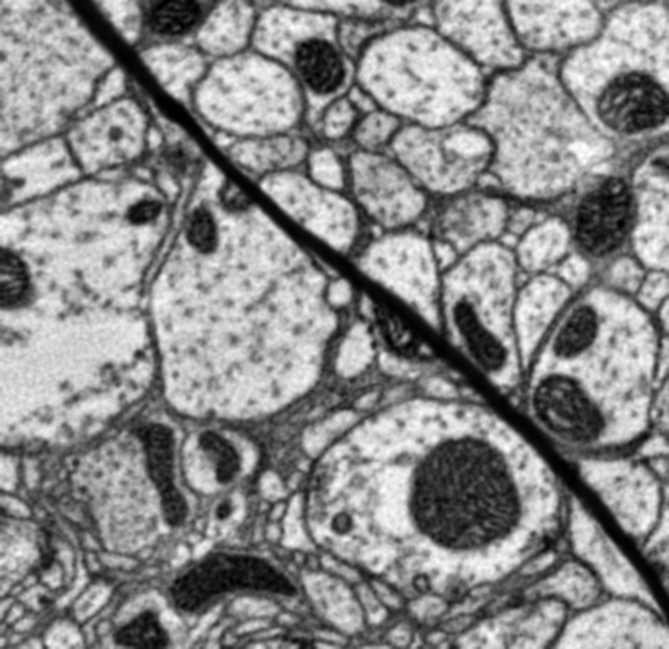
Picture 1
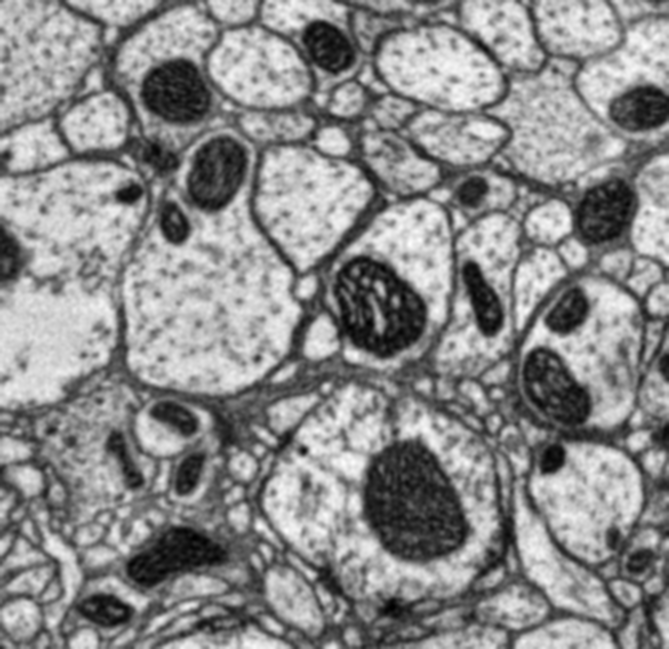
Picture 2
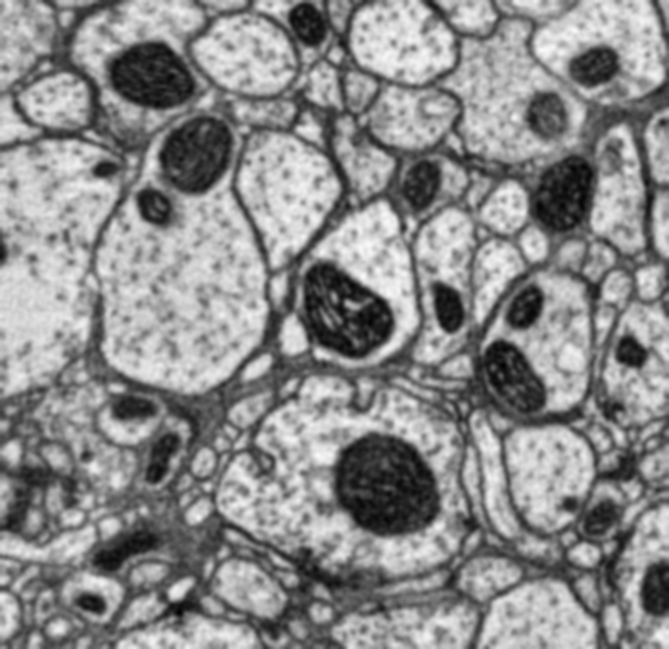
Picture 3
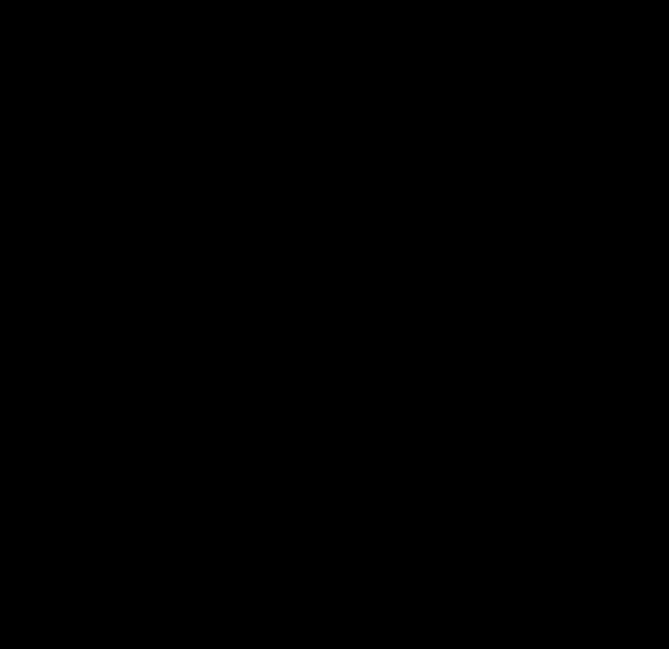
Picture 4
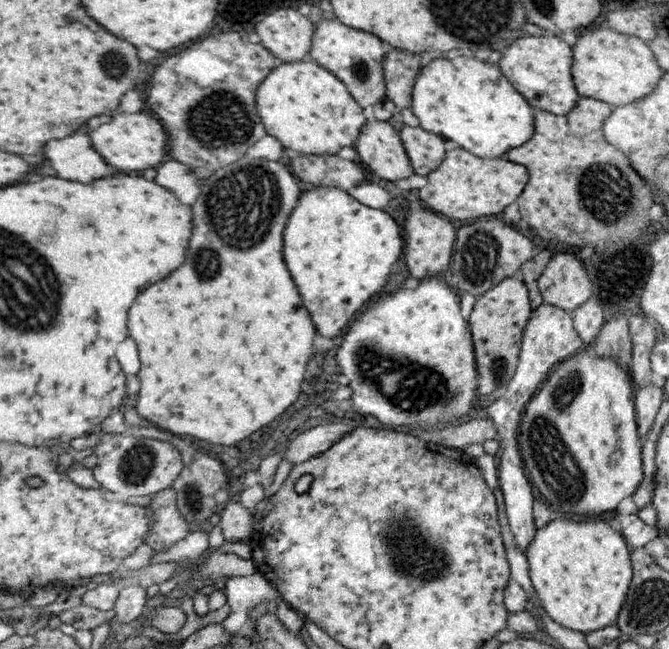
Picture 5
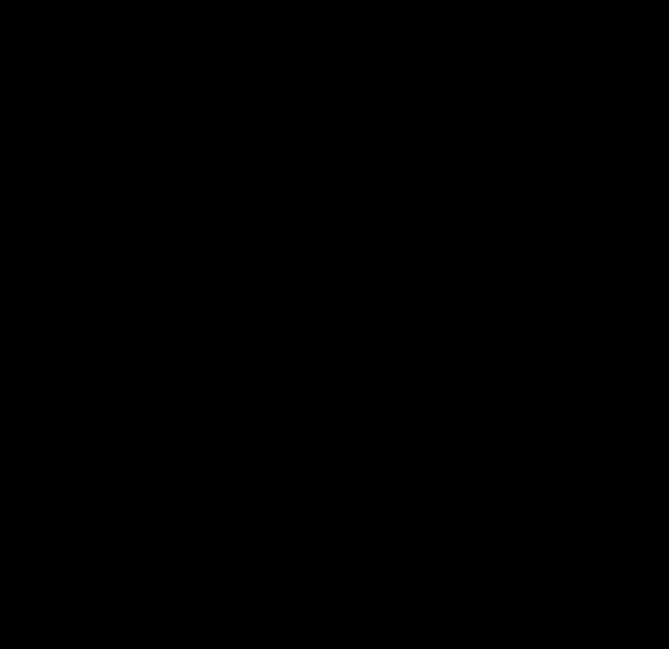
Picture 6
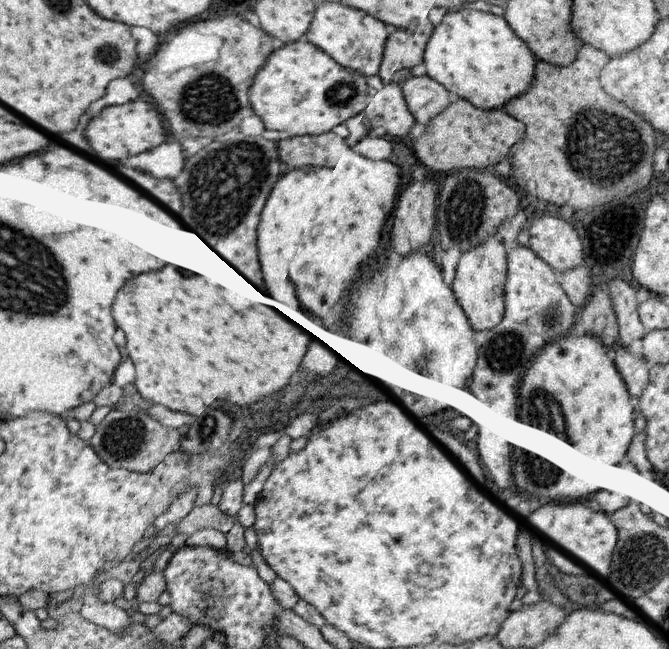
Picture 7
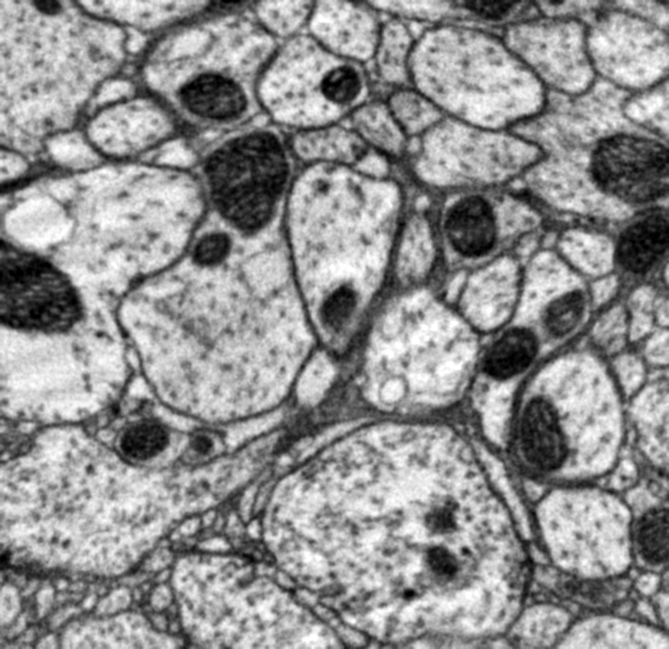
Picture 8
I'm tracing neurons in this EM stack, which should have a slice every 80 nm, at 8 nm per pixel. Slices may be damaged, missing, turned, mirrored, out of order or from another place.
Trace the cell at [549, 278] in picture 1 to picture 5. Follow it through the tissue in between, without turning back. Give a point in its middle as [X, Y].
[548, 338]

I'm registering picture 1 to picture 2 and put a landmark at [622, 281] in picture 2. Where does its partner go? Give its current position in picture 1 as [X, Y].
[629, 301]

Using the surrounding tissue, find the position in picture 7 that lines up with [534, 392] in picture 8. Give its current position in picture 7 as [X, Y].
[538, 392]

